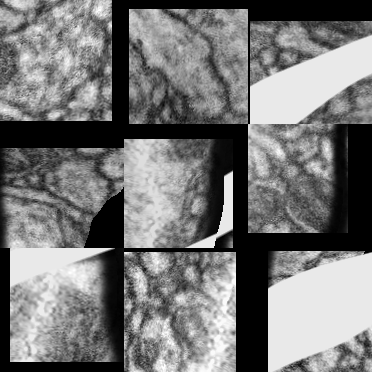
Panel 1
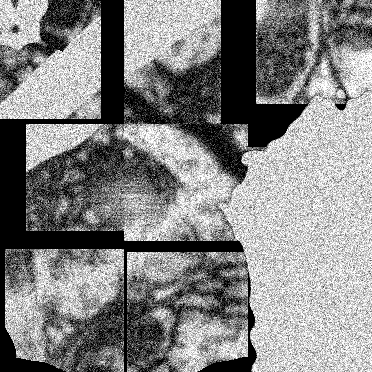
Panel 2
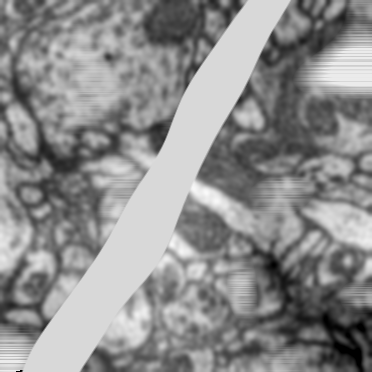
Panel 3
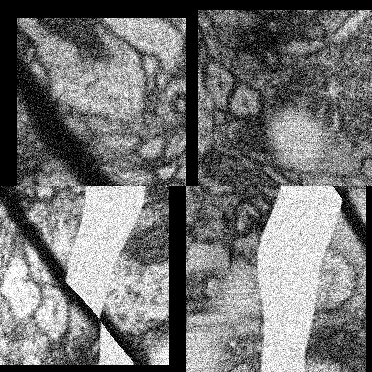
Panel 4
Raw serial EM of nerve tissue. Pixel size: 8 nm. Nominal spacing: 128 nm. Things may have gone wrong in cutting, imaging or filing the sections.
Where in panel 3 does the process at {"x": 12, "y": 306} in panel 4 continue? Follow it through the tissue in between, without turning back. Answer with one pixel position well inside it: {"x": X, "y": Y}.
{"x": 13, "y": 226}

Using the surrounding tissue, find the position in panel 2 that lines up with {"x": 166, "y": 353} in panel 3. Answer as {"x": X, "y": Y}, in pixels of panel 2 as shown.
{"x": 134, "y": 306}

